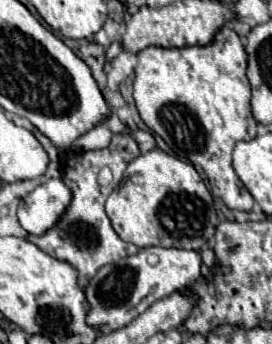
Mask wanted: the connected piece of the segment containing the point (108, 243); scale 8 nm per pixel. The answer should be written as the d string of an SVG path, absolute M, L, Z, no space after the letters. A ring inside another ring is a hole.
M123 134L113 136L111 148L97 150L97 152L83 152L79 156L67 154L61 164L61 170L63 170L63 182L73 190L73 202L71 202L69 210L65 212L65 218L61 218L61 222L57 222L57 226L53 230L49 230L49 234L27 238L33 244L37 244L41 250L45 250L47 254L67 260L67 262L73 262L73 266L77 266L77 270L81 274L81 286L87 286L89 280L97 274L97 270L101 266L117 262L139 250L135 244L125 244L117 236L117 232L111 228L111 222L105 214L107 196L113 192L113 186L119 186L127 164L137 156L139 156L137 142L131 136L123 136ZM101 170L103 172L107 170L111 176L111 182L107 186L99 184Z

